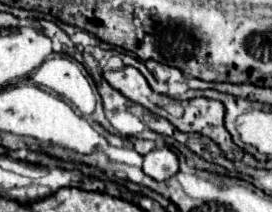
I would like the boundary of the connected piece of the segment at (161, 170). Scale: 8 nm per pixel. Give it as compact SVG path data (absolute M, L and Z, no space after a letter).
M166 146L166 148L154 148L144 156L144 174L152 176L154 180L162 182L172 178L178 172L178 156Z

